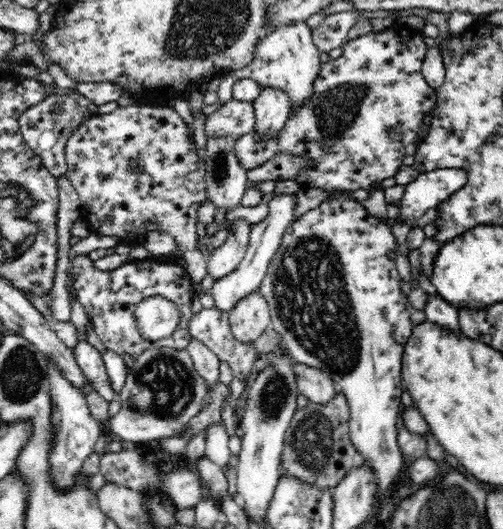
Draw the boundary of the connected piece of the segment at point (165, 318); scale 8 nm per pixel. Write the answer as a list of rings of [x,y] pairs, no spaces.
[[[162,296],[142,300],[134,313],[139,332],[150,341],[170,337],[182,319],[178,306]]]

